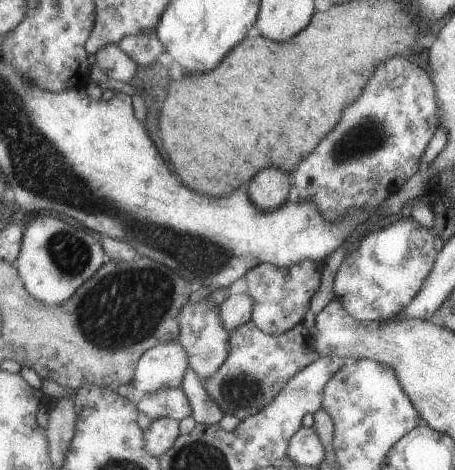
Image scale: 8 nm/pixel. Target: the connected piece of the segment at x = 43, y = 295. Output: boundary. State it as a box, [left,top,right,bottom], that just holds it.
[17,215,111,306]

